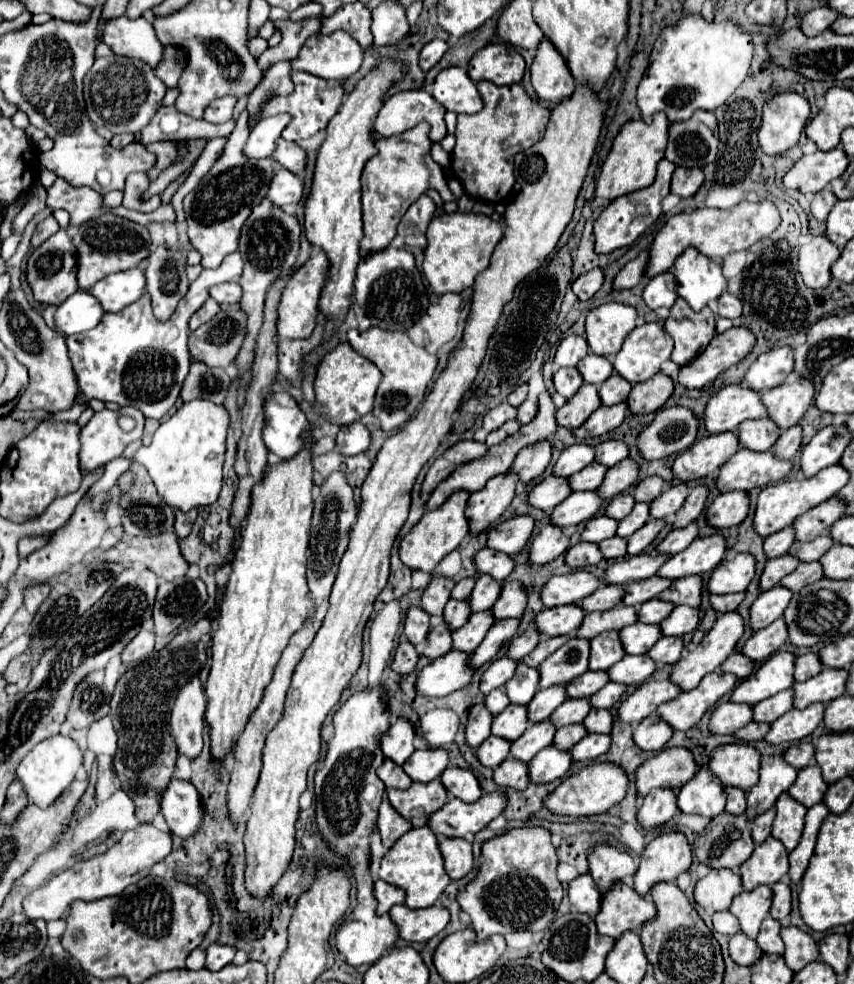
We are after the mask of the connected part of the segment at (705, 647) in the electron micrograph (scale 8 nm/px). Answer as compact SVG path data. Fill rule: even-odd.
M731 611L727 615L719 615L713 629L703 637L703 641L697 645L695 651L691 651L685 659L679 659L671 671L671 681L675 681L683 691L689 691L689 689L695 689L699 685L699 681L707 675L707 673L713 673L721 667L721 663L735 651L737 647L737 641L743 637L745 633L745 621L743 617L737 613L737 611Z

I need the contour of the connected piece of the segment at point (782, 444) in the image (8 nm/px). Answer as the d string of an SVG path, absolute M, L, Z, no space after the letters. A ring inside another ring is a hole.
M795 425L787 431L783 431L781 437L775 443L775 455L779 459L793 459L795 453L799 451L799 447L801 447L801 437L803 437L801 425Z

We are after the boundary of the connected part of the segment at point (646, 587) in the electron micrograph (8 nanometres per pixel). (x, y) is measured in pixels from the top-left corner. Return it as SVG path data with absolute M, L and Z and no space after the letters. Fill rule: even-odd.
M659 575L643 579L643 581L635 581L635 583L627 585L627 593L623 597L623 605L639 607L645 601L657 597L661 591L669 589L671 585L673 585L673 579L665 579L665 577L659 577Z

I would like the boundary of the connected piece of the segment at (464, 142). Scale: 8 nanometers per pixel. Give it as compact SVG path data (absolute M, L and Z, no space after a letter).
M479 81L477 89L485 105L475 115L457 117L457 145L451 153L451 175L461 181L469 197L477 201L501 201L515 183L513 157L545 135L549 109L533 101L521 85L499 87L491 81Z

